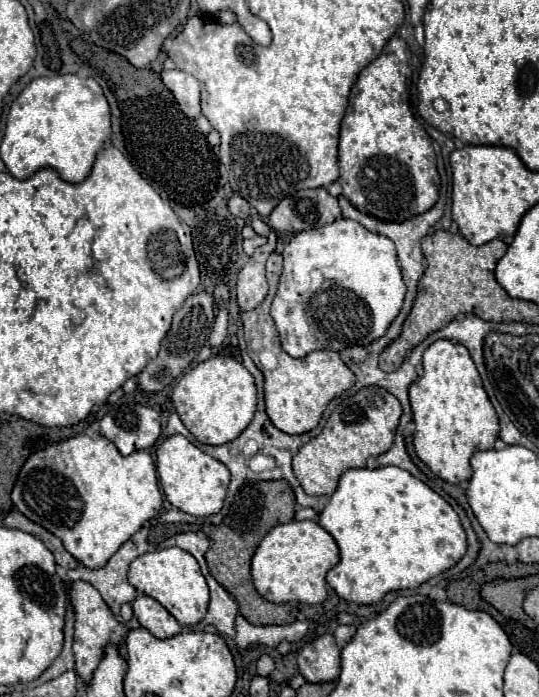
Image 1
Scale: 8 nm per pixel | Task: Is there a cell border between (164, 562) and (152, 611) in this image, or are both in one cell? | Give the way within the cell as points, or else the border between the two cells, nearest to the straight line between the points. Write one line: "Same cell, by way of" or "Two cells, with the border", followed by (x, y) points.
Two cells, with the border (139, 593), (148, 595), (161, 603), (185, 629)

